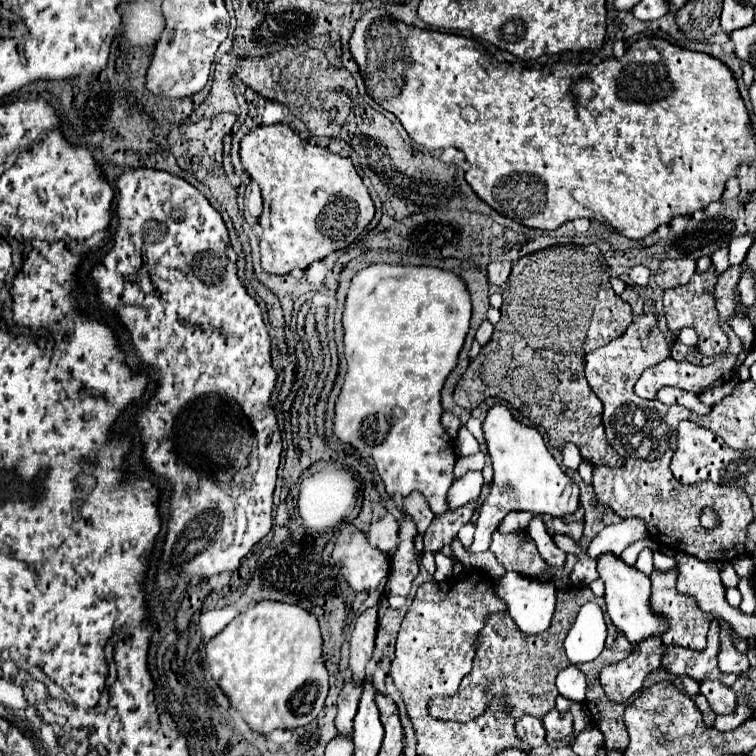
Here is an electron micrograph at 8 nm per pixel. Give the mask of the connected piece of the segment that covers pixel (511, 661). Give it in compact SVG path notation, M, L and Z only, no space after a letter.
M569 586L567 592L559 590L551 628L535 636L519 632L519 628L511 622L507 614L491 612L485 620L483 630L477 636L471 672L463 678L455 696L431 698L431 716L441 720L469 722L481 716L487 710L489 702L499 696L507 700L507 712L513 718L521 718L523 714L543 718L545 712L555 708L555 676L559 674L559 670L571 666L563 648L563 640L571 630L579 608L591 600L595 600L595 596L589 586Z

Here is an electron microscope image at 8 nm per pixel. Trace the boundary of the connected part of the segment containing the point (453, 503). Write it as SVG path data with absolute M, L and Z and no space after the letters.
M467 472L461 478L457 478L447 492L447 512L453 512L473 502L479 496L481 486L483 486L481 472Z

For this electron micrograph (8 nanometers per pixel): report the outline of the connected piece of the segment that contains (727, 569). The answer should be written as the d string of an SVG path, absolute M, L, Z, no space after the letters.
M724 562L723 568L720 573L721 580L725 587L737 587L739 583L739 577L737 576L731 562Z

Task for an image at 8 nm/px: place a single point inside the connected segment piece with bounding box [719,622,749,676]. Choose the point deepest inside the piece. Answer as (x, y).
(730, 660)

